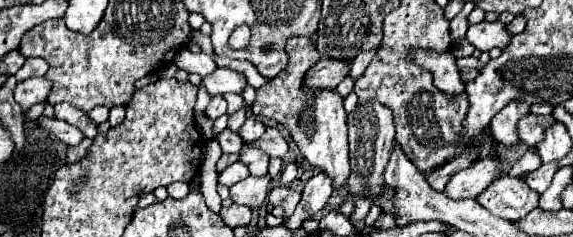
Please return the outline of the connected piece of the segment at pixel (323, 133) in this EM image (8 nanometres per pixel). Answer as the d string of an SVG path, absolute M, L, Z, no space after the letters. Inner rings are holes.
M304 37L290 39L286 43L286 51L290 55L286 69L276 79L256 89L256 101L252 103L252 113L282 121L290 129L290 135L300 147L306 161L310 161L310 165L330 175L330 179L334 181L334 189L340 189L350 177L348 127L346 127L346 111L344 111L342 97L336 91L320 91L312 99L300 91L304 73L320 59L312 39L304 39Z

